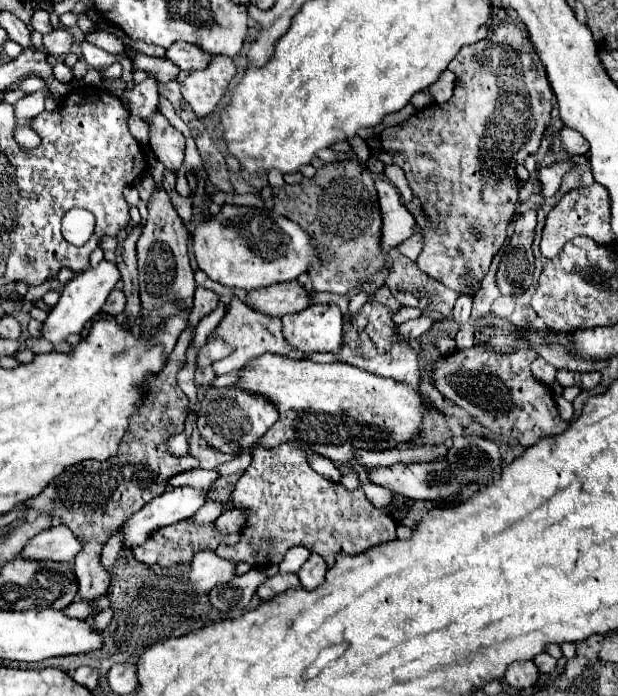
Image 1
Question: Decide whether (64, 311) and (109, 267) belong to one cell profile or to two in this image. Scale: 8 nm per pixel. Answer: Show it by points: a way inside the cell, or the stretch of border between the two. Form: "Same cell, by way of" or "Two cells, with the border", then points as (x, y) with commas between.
Same cell, by way of (63, 308), (70, 305)

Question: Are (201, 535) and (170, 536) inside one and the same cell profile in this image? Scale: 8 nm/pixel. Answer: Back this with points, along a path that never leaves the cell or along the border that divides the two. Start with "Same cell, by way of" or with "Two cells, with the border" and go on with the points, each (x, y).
Same cell, by way of (188, 528)

